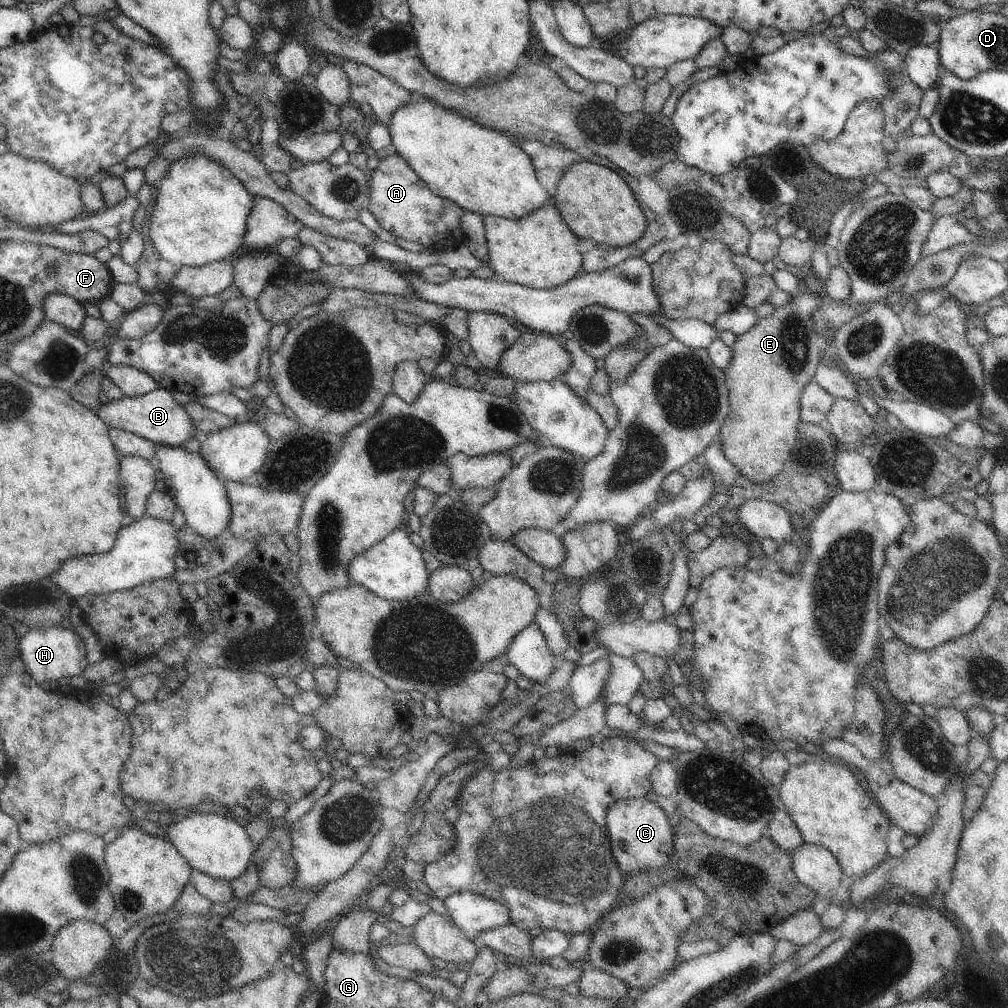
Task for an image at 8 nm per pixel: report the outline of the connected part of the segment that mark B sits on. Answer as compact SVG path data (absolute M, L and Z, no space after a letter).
M158 387L138 398L124 397L108 403L101 403L95 412L109 429L120 429L135 434L140 438L154 441L156 445L180 446L195 436L194 419L184 410L182 405L174 401L172 392L168 389Z

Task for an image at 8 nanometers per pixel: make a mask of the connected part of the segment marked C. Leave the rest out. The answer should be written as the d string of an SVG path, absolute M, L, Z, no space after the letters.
M646 797L620 799L615 802L606 813L606 828L611 840L611 849L616 862L623 874L632 874L640 870L662 868L668 864L670 856L674 854L674 836L672 836L671 816L667 816Z

